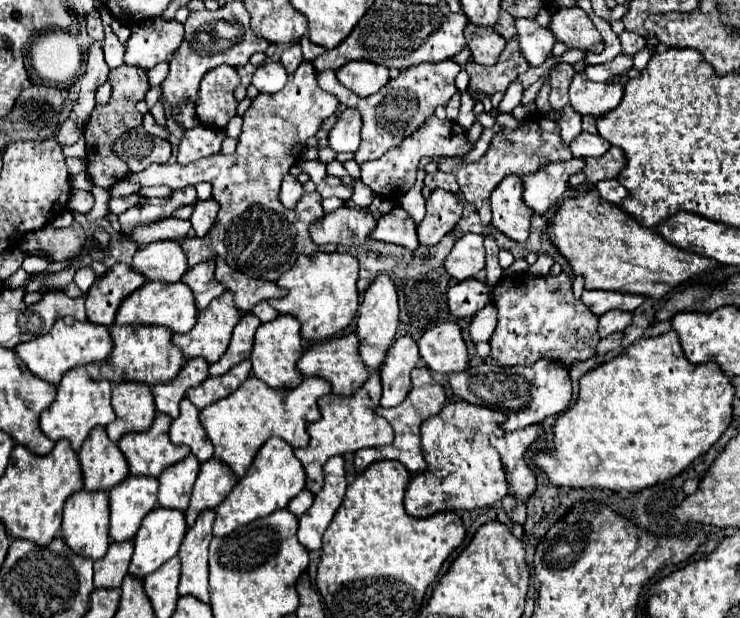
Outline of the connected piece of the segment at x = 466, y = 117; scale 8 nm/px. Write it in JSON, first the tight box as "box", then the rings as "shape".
{"box":[456,92,475,129],"shape":[[[463,92],[460,97],[461,107],[456,122],[462,125],[465,129],[469,129],[475,121],[475,115],[472,111],[475,102],[467,92]]]}

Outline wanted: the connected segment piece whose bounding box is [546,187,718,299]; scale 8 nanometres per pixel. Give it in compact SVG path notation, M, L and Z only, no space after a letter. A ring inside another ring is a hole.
M594 187L582 191L578 197L564 199L548 223L546 235L572 267L572 277L584 279L586 289L636 293L662 299L672 287L702 271L718 267L718 263L702 255L694 255L670 245L658 237L654 229L638 225L620 207L602 201Z

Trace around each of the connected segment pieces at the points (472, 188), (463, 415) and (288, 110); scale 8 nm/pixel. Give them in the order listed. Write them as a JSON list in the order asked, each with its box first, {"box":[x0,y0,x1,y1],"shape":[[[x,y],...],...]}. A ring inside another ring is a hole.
[{"box":[436,113,572,227],"shape":[[[536,113],[536,115],[532,115],[532,119],[522,121],[522,125],[518,129],[502,129],[502,131],[494,133],[494,137],[490,141],[490,147],[488,147],[486,155],[480,157],[480,161],[466,163],[466,161],[462,161],[458,157],[442,157],[442,159],[436,161],[436,165],[438,165],[438,171],[452,173],[456,177],[464,201],[472,203],[478,209],[480,223],[484,227],[488,227],[490,225],[490,193],[496,189],[496,185],[506,175],[526,177],[528,173],[538,171],[546,163],[566,161],[570,157],[572,157],[570,147],[562,143],[558,123],[546,119],[540,113]]]},{"box":[404,401,508,519],"shape":[[[466,401],[448,403],[438,415],[430,417],[420,431],[428,469],[410,479],[404,497],[408,515],[424,519],[442,511],[484,509],[508,495],[504,465],[498,457],[498,451],[490,445],[490,435],[504,435],[492,409]]]},{"box":[126,61,336,281],"shape":[[[302,61],[302,65],[288,75],[284,89],[274,95],[260,93],[252,101],[250,109],[244,113],[242,133],[232,155],[216,155],[190,165],[154,163],[140,173],[130,173],[126,179],[146,187],[166,185],[170,189],[182,189],[186,185],[208,181],[212,185],[212,199],[220,203],[220,215],[206,237],[182,241],[188,267],[222,255],[232,269],[256,279],[278,281],[278,277],[296,263],[300,253],[310,255],[320,251],[320,247],[310,239],[308,225],[324,215],[322,197],[318,193],[306,193],[294,209],[286,209],[278,201],[278,193],[282,177],[298,161],[306,139],[316,135],[320,123],[330,117],[336,107],[336,97],[318,87],[312,63]]]}]

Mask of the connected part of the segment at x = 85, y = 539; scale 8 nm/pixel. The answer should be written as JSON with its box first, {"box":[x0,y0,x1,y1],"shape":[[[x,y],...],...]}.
{"box":[62,491,110,561],"shape":[[[76,491],[64,505],[64,519],[62,519],[62,537],[70,545],[70,549],[78,555],[92,557],[94,561],[104,557],[110,537],[108,537],[108,493],[106,491]]]}

